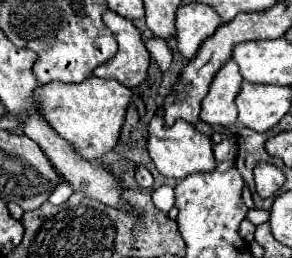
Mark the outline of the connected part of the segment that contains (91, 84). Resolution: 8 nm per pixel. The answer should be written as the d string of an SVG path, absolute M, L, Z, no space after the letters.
M88 77L78 85L64 85L60 81L40 85L34 91L32 101L46 123L62 139L66 139L74 147L74 151L80 153L80 157L98 159L116 145L130 95L132 91L114 79Z

